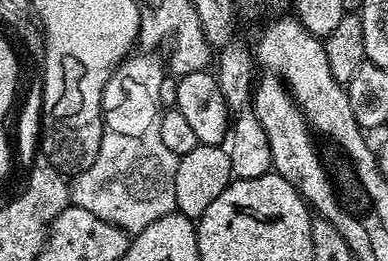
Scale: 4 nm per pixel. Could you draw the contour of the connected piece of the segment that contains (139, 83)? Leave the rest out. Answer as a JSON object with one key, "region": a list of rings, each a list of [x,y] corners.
{"region":[[[141,51],[136,55],[130,55],[121,62],[116,73],[109,76],[109,81],[105,84],[103,91],[103,99],[101,100],[101,111],[103,114],[103,135],[100,137],[99,155],[95,155],[95,163],[91,163],[91,167],[87,171],[76,174],[71,181],[71,201],[72,204],[83,207],[83,211],[91,211],[91,215],[95,215],[99,219],[103,219],[107,223],[117,225],[120,229],[125,230],[130,235],[136,235],[143,232],[151,223],[155,223],[155,219],[163,219],[163,215],[174,212],[176,210],[175,201],[175,173],[178,163],[178,157],[171,151],[167,151],[167,147],[163,144],[163,138],[159,136],[159,123],[161,122],[161,114],[163,106],[159,99],[159,86],[163,84],[163,79],[167,76],[167,65],[164,60],[161,61],[157,57],[152,57],[152,52]]]}

